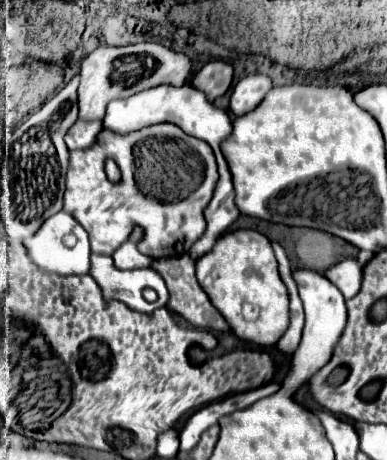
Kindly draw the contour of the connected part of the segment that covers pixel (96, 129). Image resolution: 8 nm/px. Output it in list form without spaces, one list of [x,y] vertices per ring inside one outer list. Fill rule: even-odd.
[[[76,122],[66,134],[68,150],[82,150],[96,142],[96,136],[102,130],[102,122]]]

